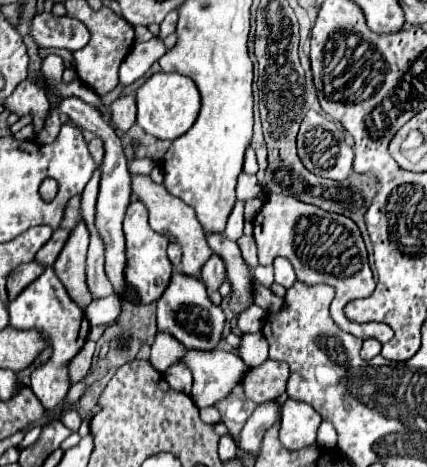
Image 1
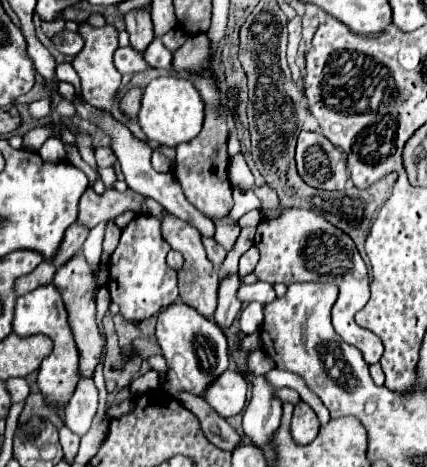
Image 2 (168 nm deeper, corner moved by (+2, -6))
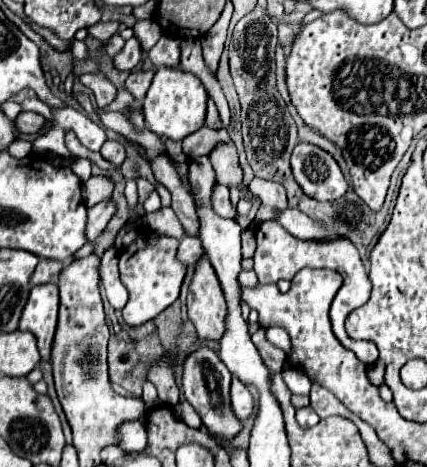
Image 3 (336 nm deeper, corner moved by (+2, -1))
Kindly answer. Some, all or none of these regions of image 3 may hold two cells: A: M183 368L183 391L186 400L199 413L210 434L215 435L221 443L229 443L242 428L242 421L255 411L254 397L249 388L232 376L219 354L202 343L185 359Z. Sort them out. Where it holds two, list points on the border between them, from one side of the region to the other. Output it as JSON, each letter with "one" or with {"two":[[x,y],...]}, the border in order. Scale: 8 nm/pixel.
{"A":{"two":[[232,376],[229,384],[229,405],[233,414],[241,422]]}}

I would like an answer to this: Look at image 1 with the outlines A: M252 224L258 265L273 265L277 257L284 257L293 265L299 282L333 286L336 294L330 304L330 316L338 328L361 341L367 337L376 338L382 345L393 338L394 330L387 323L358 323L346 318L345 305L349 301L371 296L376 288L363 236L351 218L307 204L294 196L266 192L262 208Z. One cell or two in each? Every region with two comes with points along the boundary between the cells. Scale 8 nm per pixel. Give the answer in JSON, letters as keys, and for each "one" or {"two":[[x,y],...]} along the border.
{"A":"one"}

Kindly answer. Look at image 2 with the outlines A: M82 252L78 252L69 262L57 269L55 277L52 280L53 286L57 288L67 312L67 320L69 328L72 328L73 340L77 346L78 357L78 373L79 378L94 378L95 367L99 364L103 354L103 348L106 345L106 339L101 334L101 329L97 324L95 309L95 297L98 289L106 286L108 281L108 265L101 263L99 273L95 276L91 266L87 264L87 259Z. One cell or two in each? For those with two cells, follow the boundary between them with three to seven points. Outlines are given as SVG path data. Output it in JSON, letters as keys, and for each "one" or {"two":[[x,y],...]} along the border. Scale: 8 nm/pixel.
{"A":"one"}

